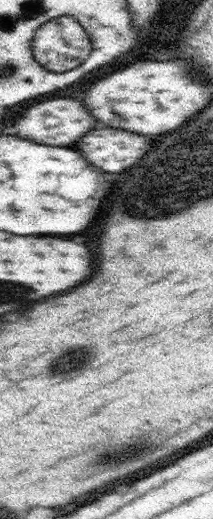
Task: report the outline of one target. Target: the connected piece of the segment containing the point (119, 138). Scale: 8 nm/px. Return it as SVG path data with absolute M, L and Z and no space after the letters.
M94 126L76 140L74 148L102 172L118 172L142 158L150 148L150 142L138 134L112 130L108 126Z

